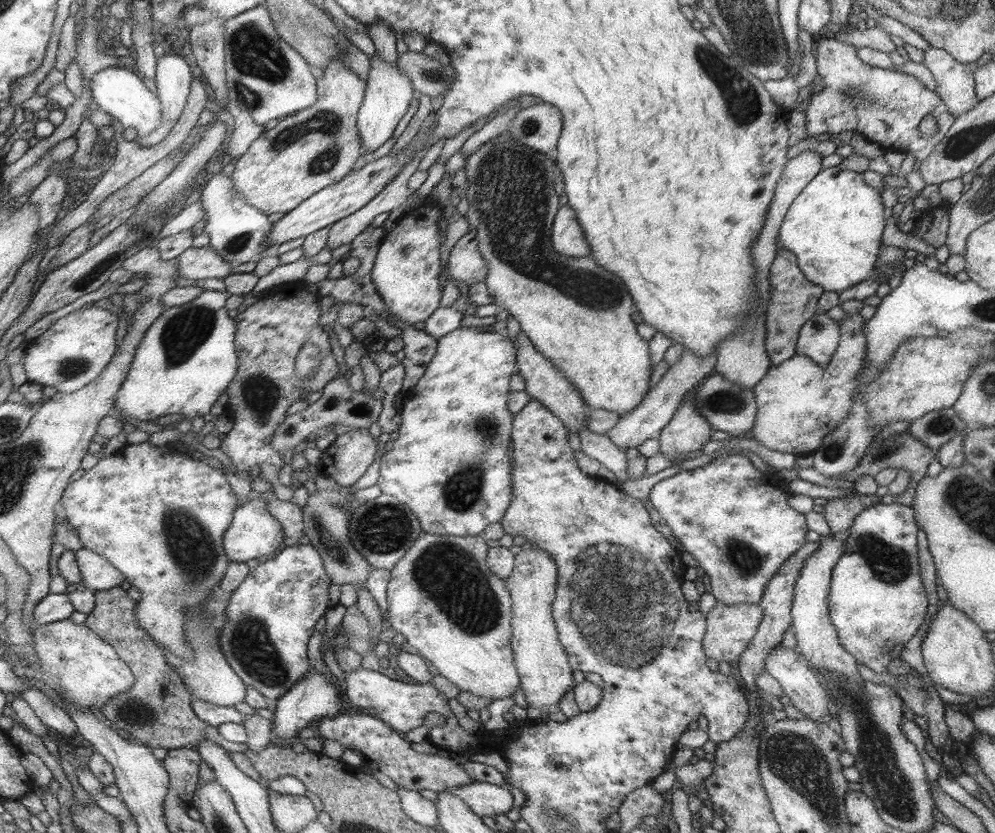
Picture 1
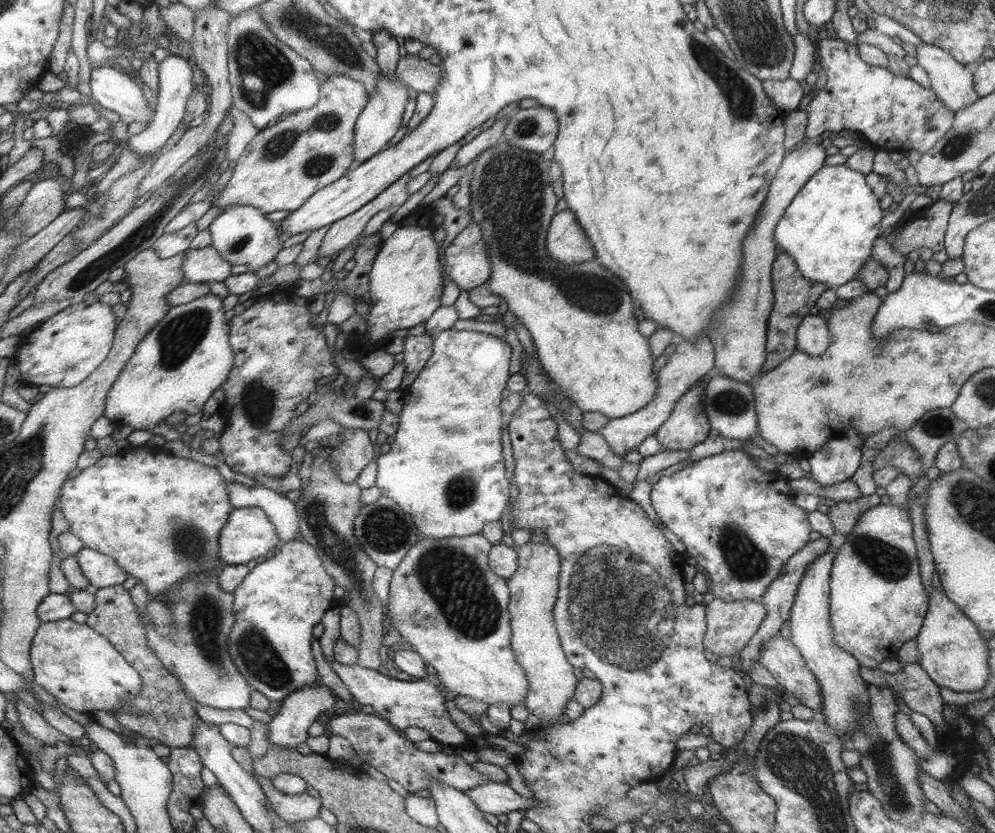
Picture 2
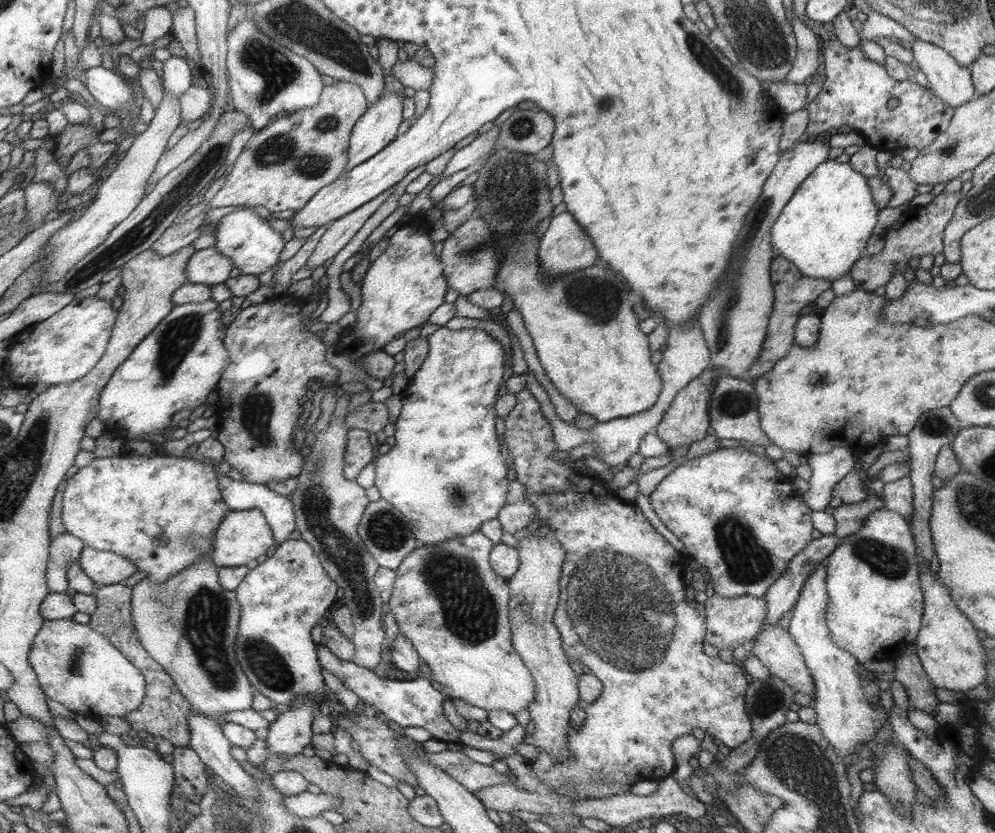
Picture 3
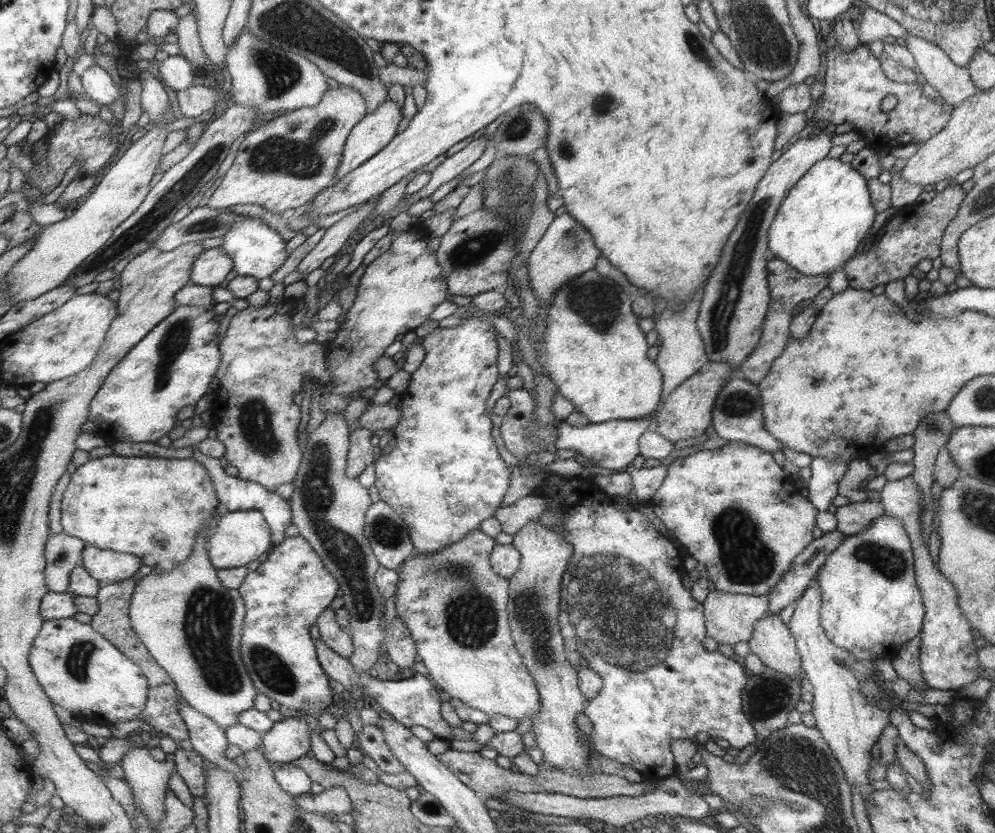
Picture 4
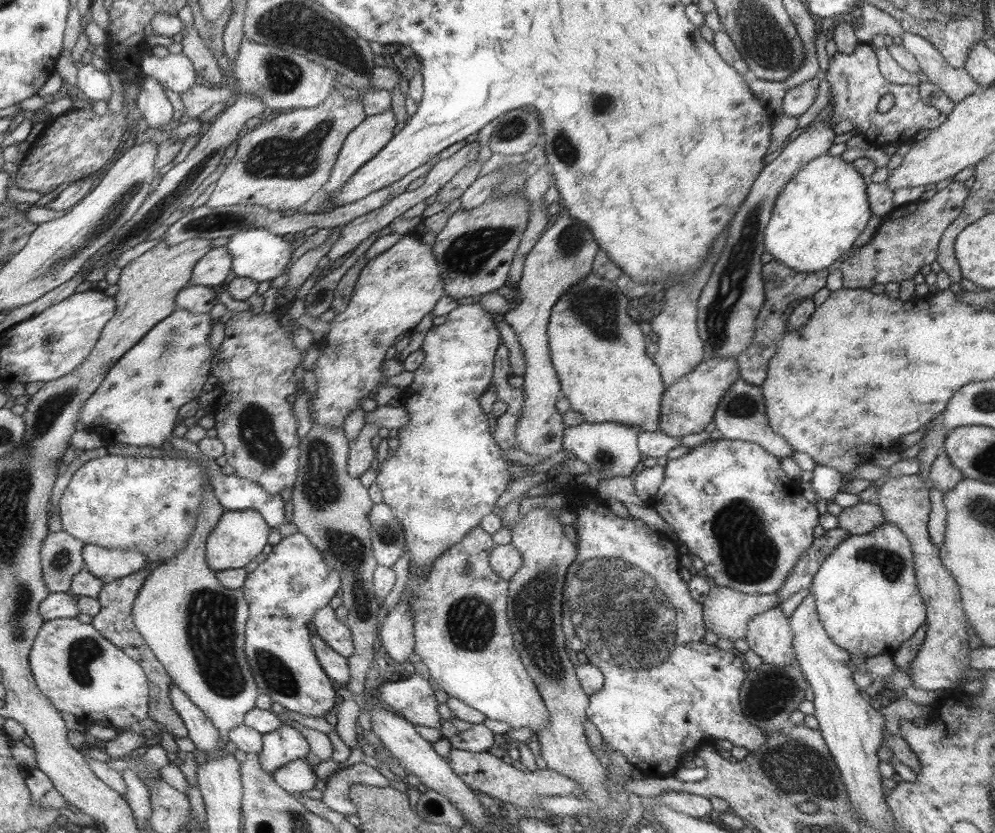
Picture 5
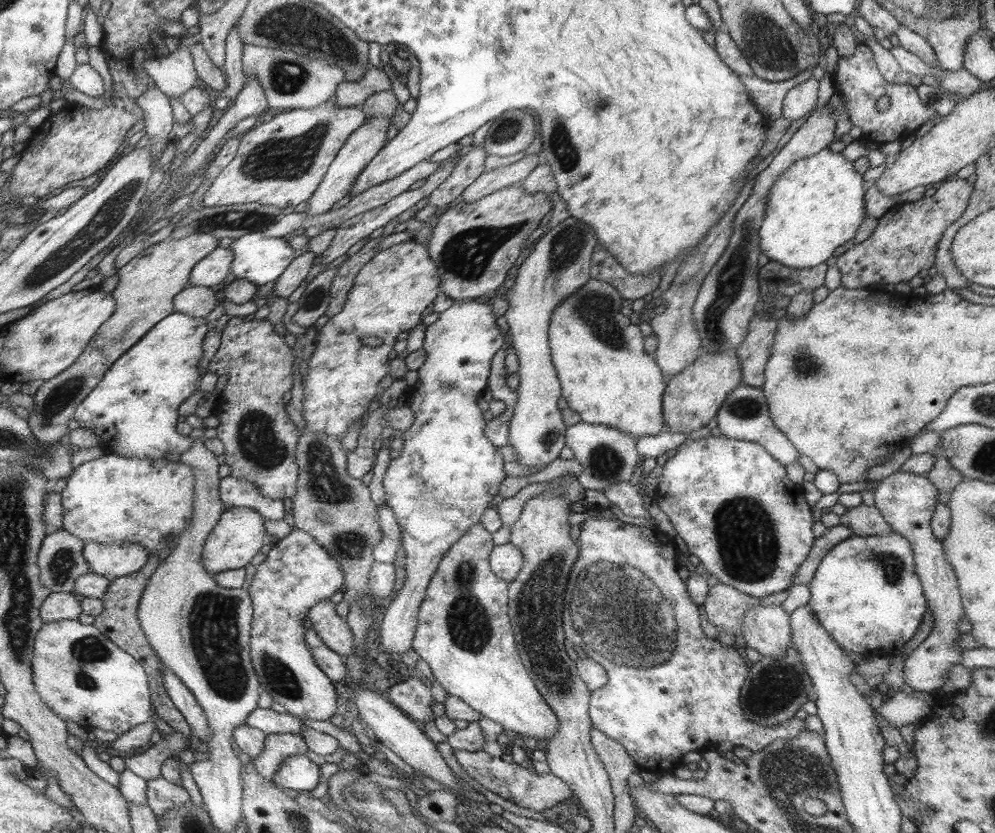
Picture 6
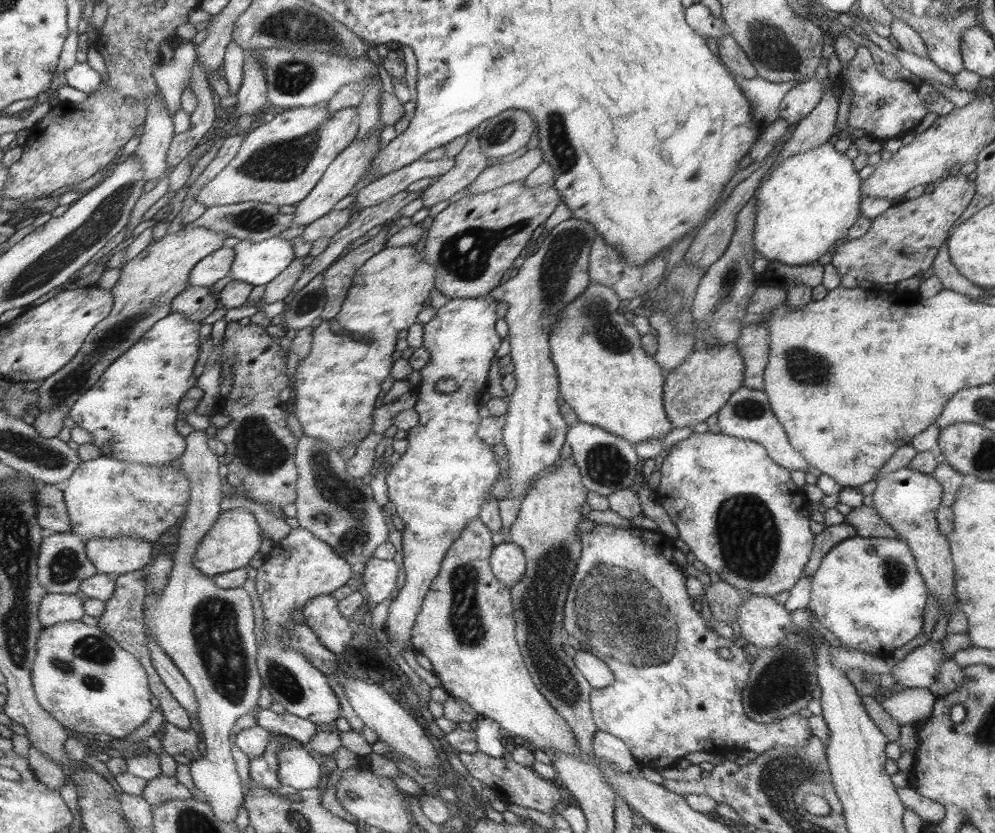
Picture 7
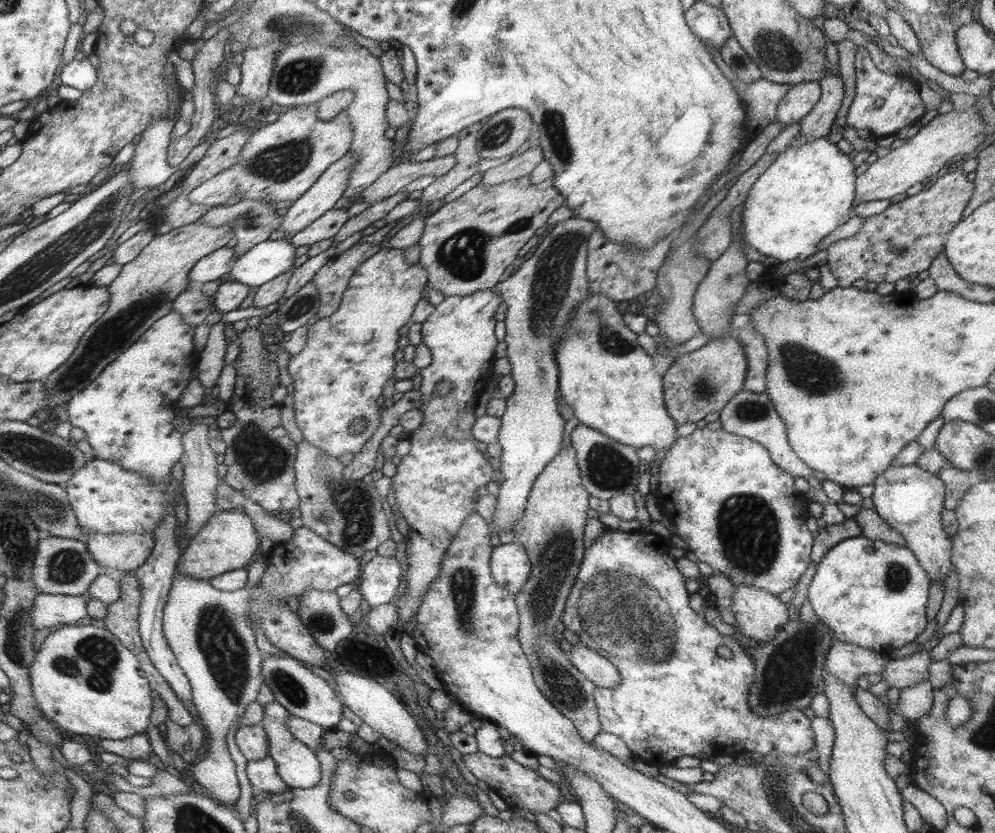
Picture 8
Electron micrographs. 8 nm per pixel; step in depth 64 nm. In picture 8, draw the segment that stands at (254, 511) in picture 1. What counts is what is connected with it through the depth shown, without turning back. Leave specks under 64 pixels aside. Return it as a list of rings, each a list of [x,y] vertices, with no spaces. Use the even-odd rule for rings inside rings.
[[[219,510],[208,522],[208,526],[200,530],[200,533],[182,552],[182,558],[176,566],[177,573],[209,580],[234,570],[246,568],[246,564],[250,564],[250,560],[254,558],[258,550],[258,542],[260,538],[256,536],[255,523],[252,522],[250,515],[237,510]]]

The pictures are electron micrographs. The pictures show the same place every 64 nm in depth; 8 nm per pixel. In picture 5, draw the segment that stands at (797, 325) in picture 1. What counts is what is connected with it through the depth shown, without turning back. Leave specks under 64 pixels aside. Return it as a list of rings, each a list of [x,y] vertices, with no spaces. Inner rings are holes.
[[[772,259],[764,265],[763,281],[768,282],[768,294],[756,321],[755,340],[752,341],[751,346],[737,355],[736,358],[739,363],[740,378],[757,387],[767,380],[767,370],[771,358],[779,352],[779,342],[784,338],[788,329],[787,320],[784,320],[784,314],[786,314],[788,306],[792,302],[796,302],[796,300],[812,298],[821,289],[824,289],[826,287],[826,278],[828,278],[830,272],[831,270],[808,273],[797,271],[776,259]]]

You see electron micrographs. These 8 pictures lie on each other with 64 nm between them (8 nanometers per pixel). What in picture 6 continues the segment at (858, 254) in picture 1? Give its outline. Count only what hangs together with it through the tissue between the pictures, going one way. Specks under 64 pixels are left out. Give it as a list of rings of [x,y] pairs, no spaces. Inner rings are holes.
[[[822,150],[810,158],[796,161],[779,175],[771,188],[767,214],[760,229],[760,246],[770,261],[807,269],[823,265],[838,248],[854,238],[866,218],[864,178],[842,154]]]

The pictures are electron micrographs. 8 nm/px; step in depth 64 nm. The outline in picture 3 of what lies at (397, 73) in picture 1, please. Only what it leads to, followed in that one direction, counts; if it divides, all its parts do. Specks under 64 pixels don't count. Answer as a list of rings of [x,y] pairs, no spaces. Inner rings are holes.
[[[386,87],[378,100],[359,118],[348,146],[348,171],[375,157],[395,141],[398,126],[404,120],[405,97],[402,93],[388,92]]]

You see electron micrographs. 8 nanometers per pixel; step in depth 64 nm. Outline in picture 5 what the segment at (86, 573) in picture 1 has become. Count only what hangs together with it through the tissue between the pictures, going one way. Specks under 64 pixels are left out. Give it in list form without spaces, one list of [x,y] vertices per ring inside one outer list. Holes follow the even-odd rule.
[[[96,544],[86,545],[85,560],[89,569],[105,584],[139,573],[147,563],[140,551],[108,549]]]

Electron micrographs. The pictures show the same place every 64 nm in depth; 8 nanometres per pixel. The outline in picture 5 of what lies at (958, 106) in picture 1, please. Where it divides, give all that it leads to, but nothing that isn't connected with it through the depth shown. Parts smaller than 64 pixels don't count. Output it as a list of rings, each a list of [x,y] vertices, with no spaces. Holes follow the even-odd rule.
[[[908,32],[902,33],[900,38],[902,46],[916,58],[928,81],[939,86],[954,104],[979,92],[978,83],[968,75],[965,68],[952,68],[953,66],[944,60],[944,56],[936,50],[934,44]]]

